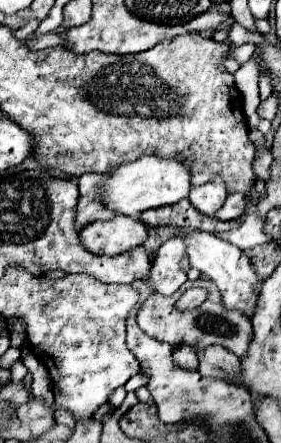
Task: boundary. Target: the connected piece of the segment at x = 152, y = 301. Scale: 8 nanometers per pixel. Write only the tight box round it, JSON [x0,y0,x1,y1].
[137,279,253,357]

